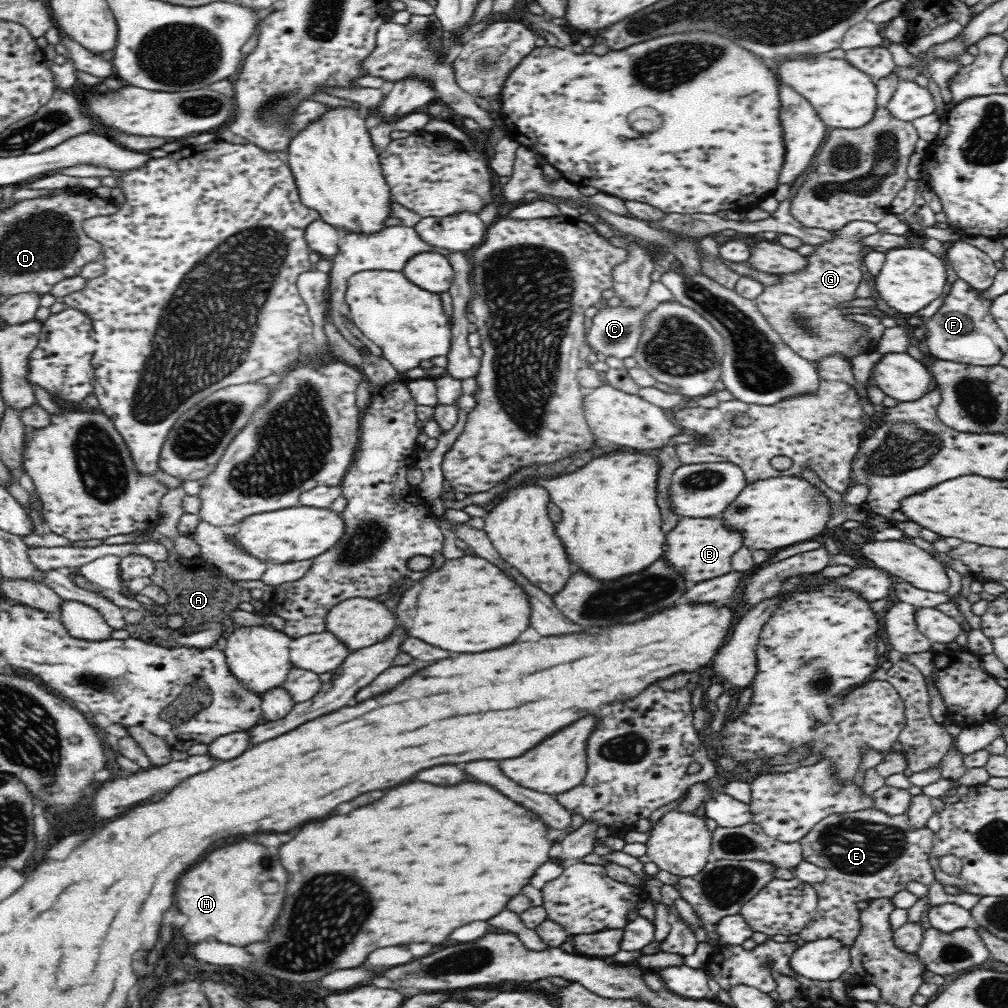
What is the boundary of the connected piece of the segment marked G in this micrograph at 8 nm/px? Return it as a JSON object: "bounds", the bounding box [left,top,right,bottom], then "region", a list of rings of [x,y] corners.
{"bounds":[754,220,879,365],"region":[[[860,220],[850,222],[847,226],[844,226],[844,229],[837,230],[837,234],[839,234],[839,235],[836,238],[833,238],[830,242],[825,242],[824,244],[819,244],[817,246],[817,251],[814,254],[811,254],[809,257],[807,257],[808,266],[801,273],[781,275],[781,281],[779,283],[776,283],[775,285],[772,285],[772,286],[763,287],[762,294],[760,294],[760,296],[757,296],[755,298],[754,301],[756,303],[756,306],[759,308],[759,311],[766,317],[766,320],[769,322],[769,324],[772,325],[772,328],[782,337],[782,340],[790,348],[792,348],[792,351],[794,351],[794,352],[796,352],[796,354],[800,355],[800,357],[802,357],[802,359],[807,359],[808,361],[810,361],[810,363],[815,365],[819,359],[822,359],[825,355],[830,355],[832,353],[840,353],[840,355],[842,355],[842,357],[846,357],[846,359],[851,360],[852,358],[854,358],[854,356],[858,356],[859,354],[862,354],[863,352],[871,351],[871,349],[876,349],[876,348],[870,348],[870,350],[862,350],[862,348],[864,348],[864,346],[866,346],[866,343],[864,343],[864,334],[866,334],[866,327],[864,327],[864,325],[862,325],[862,323],[852,323],[852,321],[848,321],[849,315],[848,315],[848,312],[846,312],[846,310],[848,310],[848,308],[835,308],[834,306],[840,306],[840,304],[842,304],[842,302],[846,302],[846,300],[854,299],[854,294],[856,292],[856,289],[858,288],[859,284],[862,282],[862,279],[863,279],[863,269],[862,269],[863,261],[862,260],[863,260],[864,254],[862,254],[862,252],[864,252],[864,247],[862,247],[862,245],[860,245],[860,240],[862,240],[862,238],[864,238],[864,236],[868,236],[868,234],[876,234],[878,231],[879,231],[879,228],[877,227],[877,224],[874,224],[874,222],[864,222],[864,221],[860,222]]]}

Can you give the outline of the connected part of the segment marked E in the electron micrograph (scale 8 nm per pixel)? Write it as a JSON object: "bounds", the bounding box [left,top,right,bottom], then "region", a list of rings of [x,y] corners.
{"bounds":[798,808,935,950],"region":[[[874,808],[831,814],[818,822],[800,844],[803,860],[824,868],[826,878],[812,884],[818,897],[816,914],[798,933],[800,943],[835,938],[850,950],[861,929],[858,902],[890,898],[912,880],[927,885],[935,879],[928,862],[934,833],[927,826],[912,826],[906,813],[892,816]]]}

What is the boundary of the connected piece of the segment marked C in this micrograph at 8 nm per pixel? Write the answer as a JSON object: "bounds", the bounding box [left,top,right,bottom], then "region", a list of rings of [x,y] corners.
{"bounds":[588,302,650,359],"region":[[[605,302],[599,305],[599,312],[593,317],[592,326],[588,328],[588,344],[597,354],[614,356],[618,359],[632,357],[642,334],[642,324],[650,310],[649,304],[626,309],[610,308]]]}

